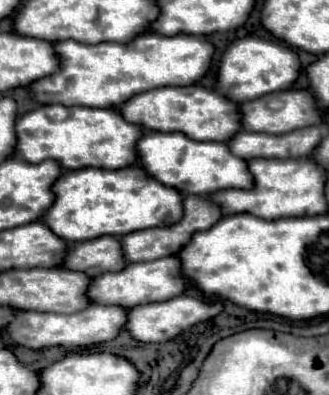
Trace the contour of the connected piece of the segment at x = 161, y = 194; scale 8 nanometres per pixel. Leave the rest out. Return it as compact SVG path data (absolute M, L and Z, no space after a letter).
M139 165L125 169L79 169L65 171L55 185L55 203L41 217L43 223L63 241L87 241L101 235L123 237L133 229L165 227L181 219L179 191L147 177Z

